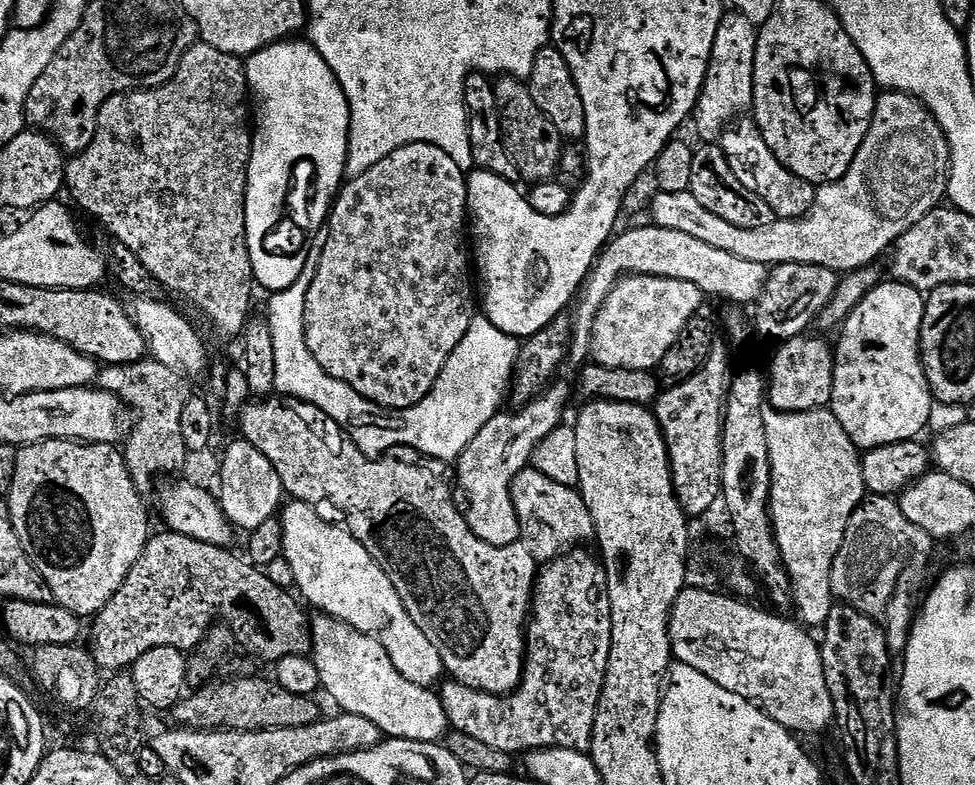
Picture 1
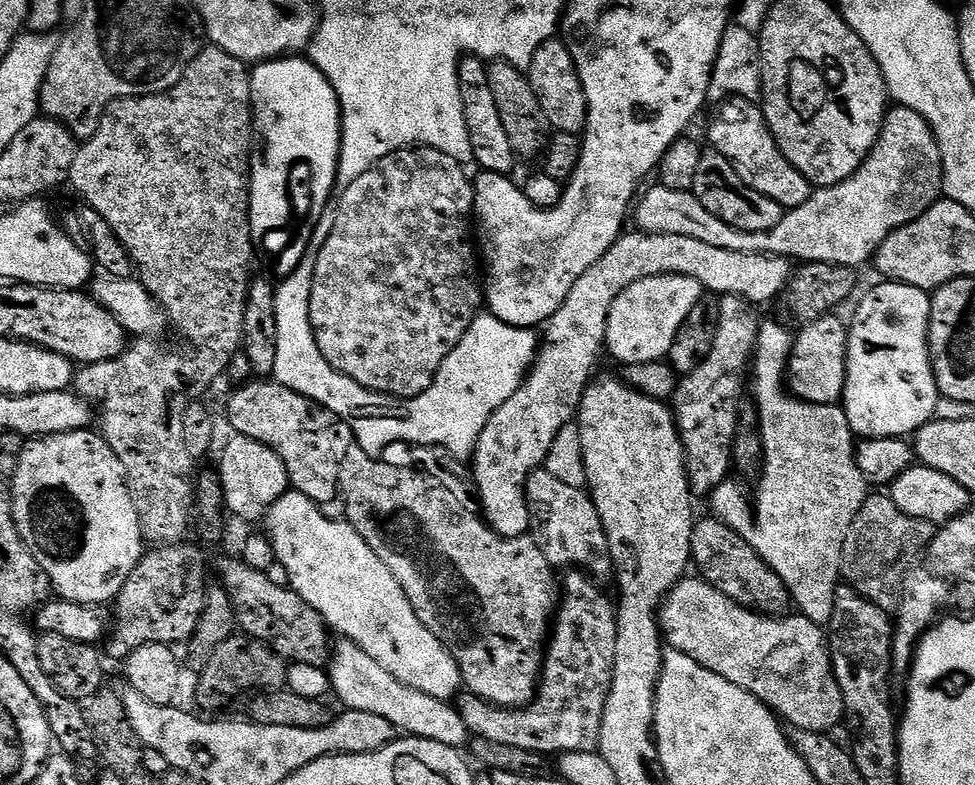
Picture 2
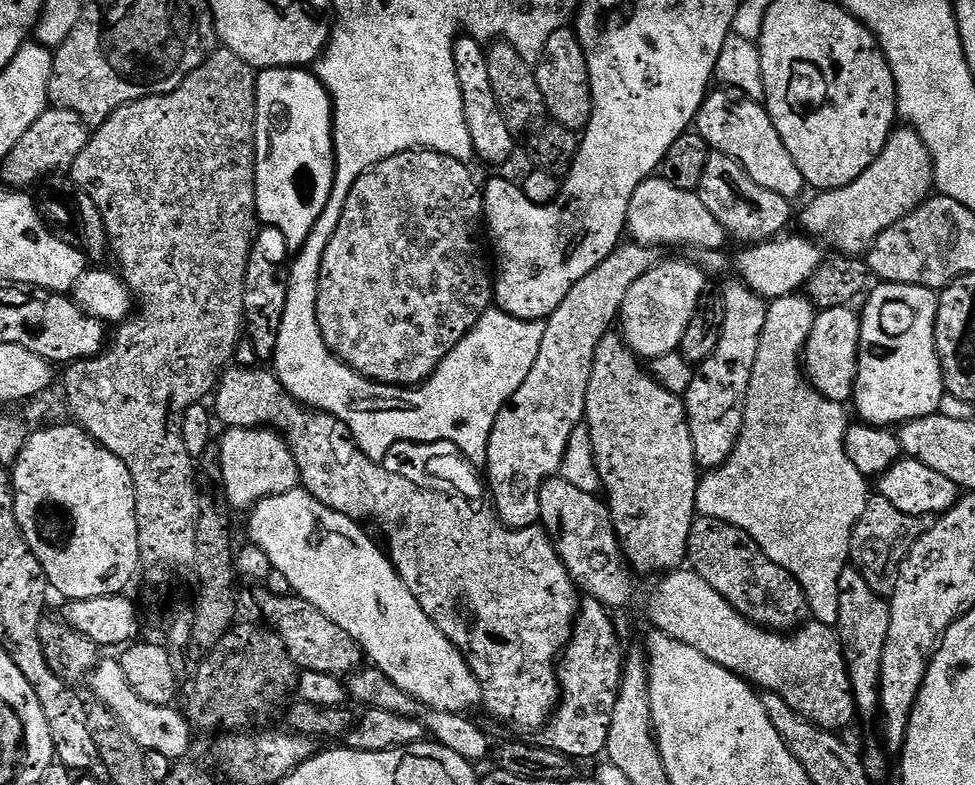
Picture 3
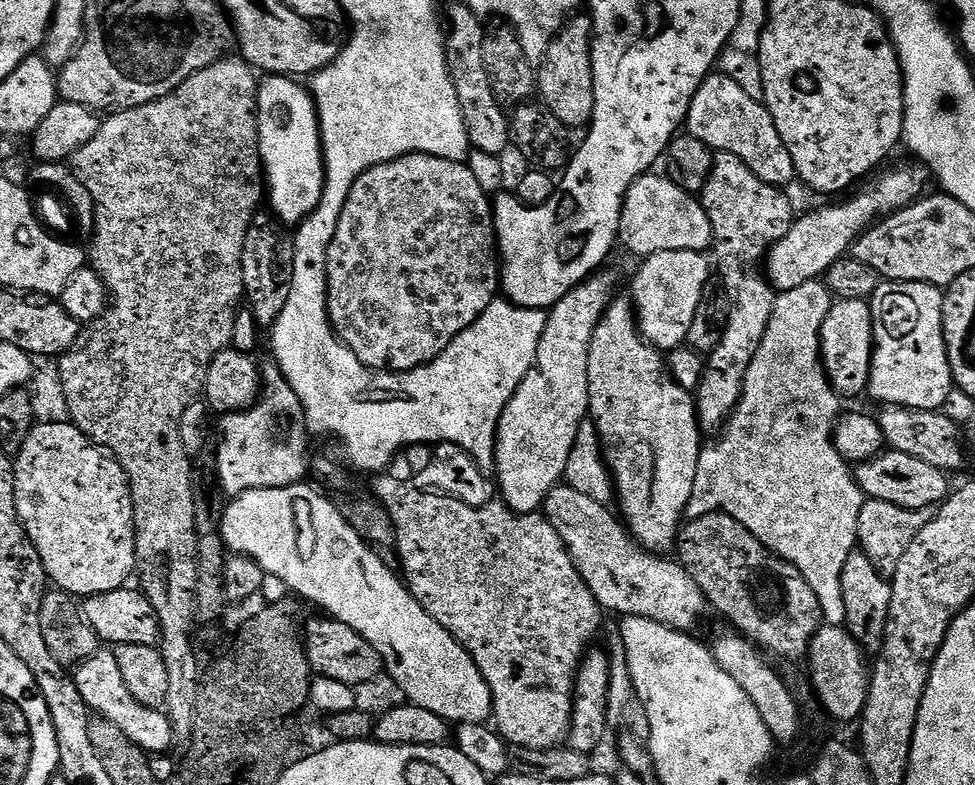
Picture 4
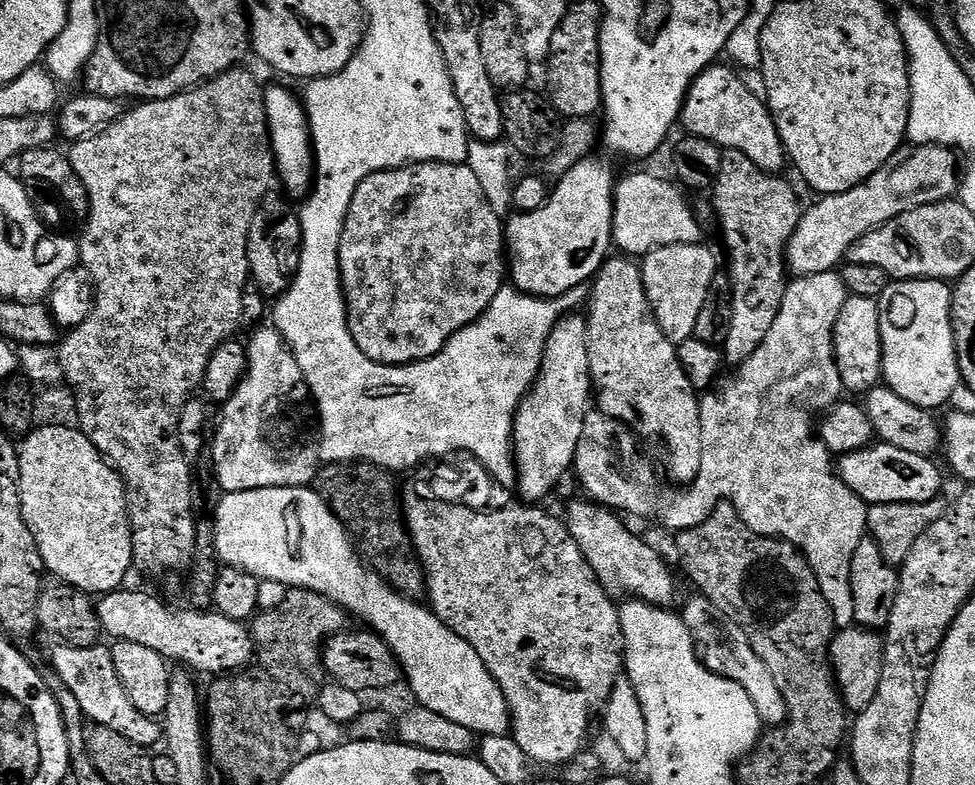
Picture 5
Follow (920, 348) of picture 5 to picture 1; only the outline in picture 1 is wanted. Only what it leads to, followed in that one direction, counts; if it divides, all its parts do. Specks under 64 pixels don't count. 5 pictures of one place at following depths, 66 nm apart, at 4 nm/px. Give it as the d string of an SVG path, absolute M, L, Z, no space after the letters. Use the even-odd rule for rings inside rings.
M882 282L864 295L839 329L840 341L834 344L836 365L830 410L860 450L923 437L934 403L920 360L925 297L909 284L891 283Z

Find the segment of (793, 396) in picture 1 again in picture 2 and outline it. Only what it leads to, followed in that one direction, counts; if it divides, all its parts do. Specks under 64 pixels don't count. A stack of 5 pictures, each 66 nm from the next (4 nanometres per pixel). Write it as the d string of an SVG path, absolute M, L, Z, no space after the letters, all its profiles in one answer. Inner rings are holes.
M829 314L807 321L801 332L795 333L792 353L788 359L786 387L791 395L808 404L836 404L844 395L846 386L846 358L848 357L849 325Z

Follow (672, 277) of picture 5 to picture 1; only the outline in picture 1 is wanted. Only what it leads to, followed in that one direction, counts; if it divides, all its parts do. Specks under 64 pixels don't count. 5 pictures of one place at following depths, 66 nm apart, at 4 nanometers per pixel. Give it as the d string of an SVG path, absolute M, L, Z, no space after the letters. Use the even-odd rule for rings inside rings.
M622 276L594 318L591 359L607 368L659 369L666 350L678 342L678 334L700 307L702 293L694 282L665 276Z

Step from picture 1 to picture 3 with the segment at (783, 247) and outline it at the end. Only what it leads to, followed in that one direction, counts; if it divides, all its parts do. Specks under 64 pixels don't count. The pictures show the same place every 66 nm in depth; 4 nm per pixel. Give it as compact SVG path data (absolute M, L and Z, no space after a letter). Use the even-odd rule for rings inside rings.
M900 126L893 131L882 150L882 154L878 154L874 163L854 183L848 184L845 188L824 190L813 195L816 197L809 202L808 209L801 216L799 213L798 224L800 220L801 226L805 228L801 229L809 237L815 238L825 245L828 243L830 247L836 248L832 250L837 253L845 256L863 257L878 238L878 234L890 230L890 226L894 226L894 222L909 216L919 204L923 204L933 195L935 179L936 175L932 169L932 155L926 142L922 142L920 135L910 126ZM663 178L643 180L638 190L634 190L634 198L630 198L626 232L635 243L657 250L668 247L720 250L725 247L723 244L729 243L730 240L718 218L714 218L714 214L710 214L710 210L702 206L696 192L678 190L678 186Z

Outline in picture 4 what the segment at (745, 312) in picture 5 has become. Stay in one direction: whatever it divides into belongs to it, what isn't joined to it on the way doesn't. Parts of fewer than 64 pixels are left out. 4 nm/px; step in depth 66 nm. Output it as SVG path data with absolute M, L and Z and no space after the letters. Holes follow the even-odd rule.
M717 152L712 157L710 178L698 199L710 218L714 241L714 264L720 267L719 283L723 284L730 298L730 318L722 342L707 357L704 378L694 393L696 416L700 419L701 433L719 433L736 411L742 398L742 386L762 338L770 326L778 295L767 275L762 271L768 252L786 234L798 219L792 209L792 200L783 188L762 182L738 154Z

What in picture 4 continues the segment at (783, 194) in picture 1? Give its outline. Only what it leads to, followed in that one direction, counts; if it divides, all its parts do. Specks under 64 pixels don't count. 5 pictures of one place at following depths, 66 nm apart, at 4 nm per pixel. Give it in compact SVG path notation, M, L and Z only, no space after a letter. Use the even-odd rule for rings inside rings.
M710 74L702 86L698 86L698 94L694 94L694 102L690 102L686 132L706 142L713 153L738 154L738 158L742 158L742 162L762 178L762 182L775 188L787 189L788 183L797 179L794 158L790 158L790 150L786 150L767 106L746 94L732 77Z

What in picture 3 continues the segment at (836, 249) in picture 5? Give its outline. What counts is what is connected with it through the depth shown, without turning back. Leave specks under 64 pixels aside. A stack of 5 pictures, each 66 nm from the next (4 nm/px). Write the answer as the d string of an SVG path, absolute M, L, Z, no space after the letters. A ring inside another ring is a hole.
M799 235L790 236L786 240L777 238L745 247L745 252L740 252L736 256L735 275L747 288L754 290L754 294L763 296L769 302L783 296L797 295L807 285L808 279L820 269L822 263L821 245L807 235Z

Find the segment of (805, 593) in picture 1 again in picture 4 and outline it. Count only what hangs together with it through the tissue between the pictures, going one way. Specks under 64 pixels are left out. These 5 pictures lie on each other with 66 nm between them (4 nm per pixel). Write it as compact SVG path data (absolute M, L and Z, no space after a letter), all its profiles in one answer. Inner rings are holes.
M823 279L811 280L810 282L802 282L802 286L794 286L794 290L789 292L779 293L776 297L776 305L774 306L774 314L770 318L770 326L766 330L766 338L762 338L762 346L758 346L758 354L754 354L754 362L750 362L750 370L746 370L746 378L744 379L744 385L742 386L742 398L738 402L736 411L733 412L731 418L728 419L727 424L724 425L722 431L719 433L717 442L713 448L705 447L702 452L702 463L698 474L696 475L696 493L692 496L691 507L693 509L700 508L704 510L716 509L726 514L730 514L738 522L742 522L746 526L746 530L750 530L750 534L754 534L754 538L758 538L758 542L762 542L775 556L781 556L786 562L790 562L795 568L799 568L800 573L806 582L810 582L810 588L814 590L814 594L818 594L818 604L822 606L822 614L824 615L824 624L828 626L840 626L844 624L846 618L846 598L842 596L842 572L843 567L846 566L846 558L850 558L852 552L857 551L858 548L858 526L860 525L860 515L862 514L862 506L866 499L864 491L860 489L860 484L857 482L853 469L850 467L847 460L844 460L836 449L836 441L834 439L834 433L836 431L836 422L842 415L842 397L838 395L832 389L832 383L828 380L828 373L824 371L824 361L820 358L820 335L822 334L822 324L826 322L826 316L830 314L834 303L834 297L832 295L832 289L828 287L827 283Z

